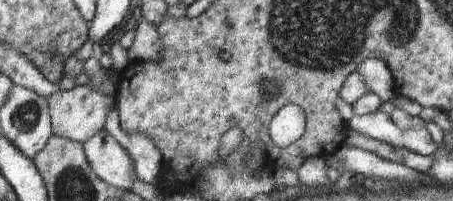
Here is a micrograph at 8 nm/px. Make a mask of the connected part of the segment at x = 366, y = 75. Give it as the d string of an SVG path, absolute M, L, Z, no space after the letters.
M366 59L357 67L360 77L364 79L368 92L372 92L383 102L390 102L398 94L395 91L394 80L384 61L380 59Z

